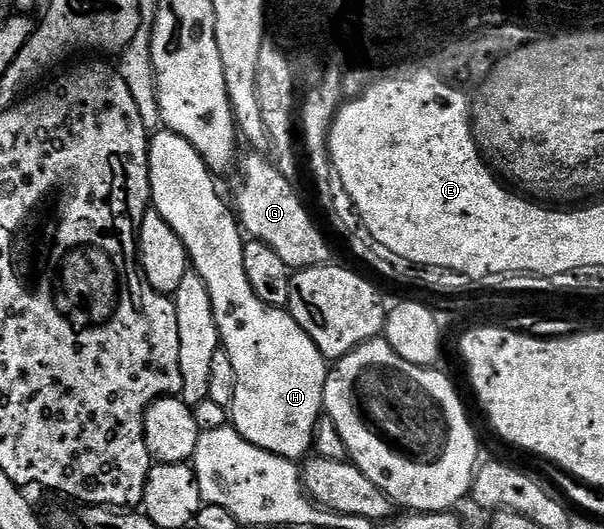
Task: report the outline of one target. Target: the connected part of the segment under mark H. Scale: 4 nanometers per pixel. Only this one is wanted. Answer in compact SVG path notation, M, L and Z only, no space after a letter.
M166 129L156 130L149 142L148 167L153 209L167 222L169 229L181 237L181 245L185 245L190 266L201 277L201 281L205 281L205 289L209 289L209 301L213 301L213 317L217 317L222 350L229 353L229 361L233 361L233 370L237 373L237 389L229 408L230 426L241 433L245 441L267 452L286 459L302 460L312 450L319 416L324 414L323 390L329 370L328 360L323 358L305 329L297 325L290 310L265 305L261 297L253 293L253 285L249 285L249 277L245 277L244 232L234 210L228 204L227 207L223 204L215 188L216 176L205 165L201 153L197 153L197 149L193 149L185 137Z

